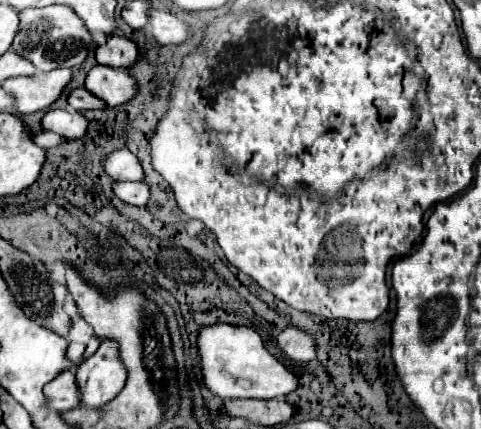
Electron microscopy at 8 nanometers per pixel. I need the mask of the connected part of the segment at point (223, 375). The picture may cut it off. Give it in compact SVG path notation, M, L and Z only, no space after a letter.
M214 323L198 329L202 385L220 399L285 398L298 387L296 375L268 353L260 335L250 327Z

